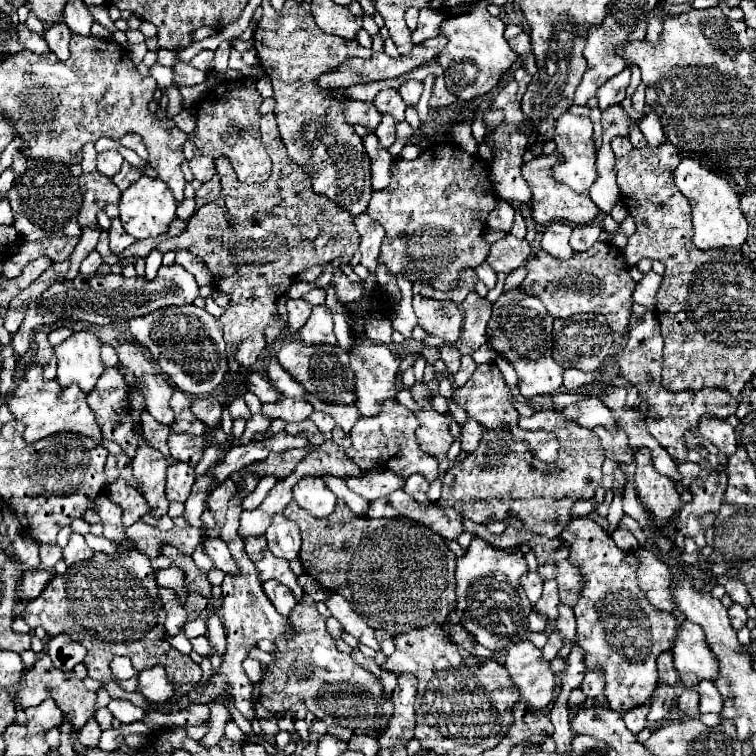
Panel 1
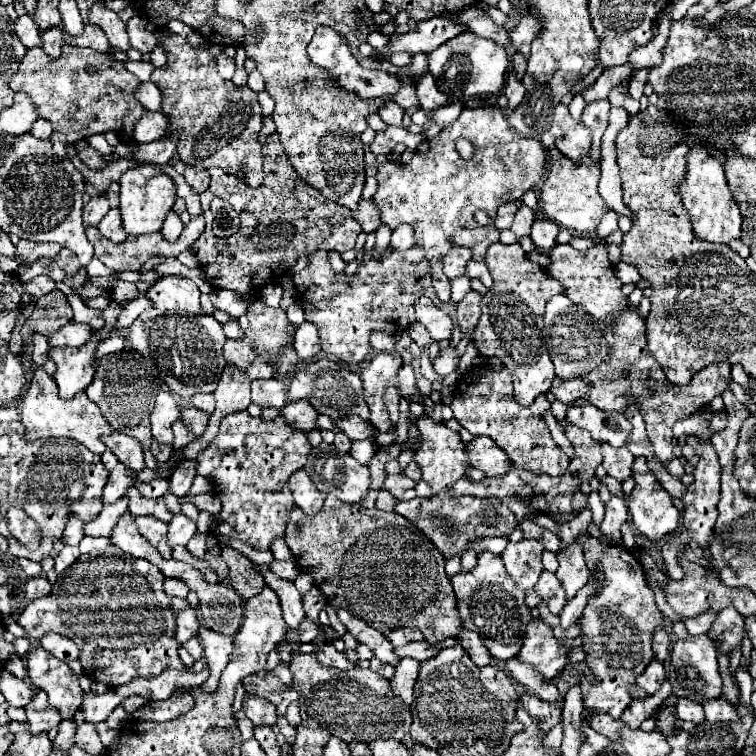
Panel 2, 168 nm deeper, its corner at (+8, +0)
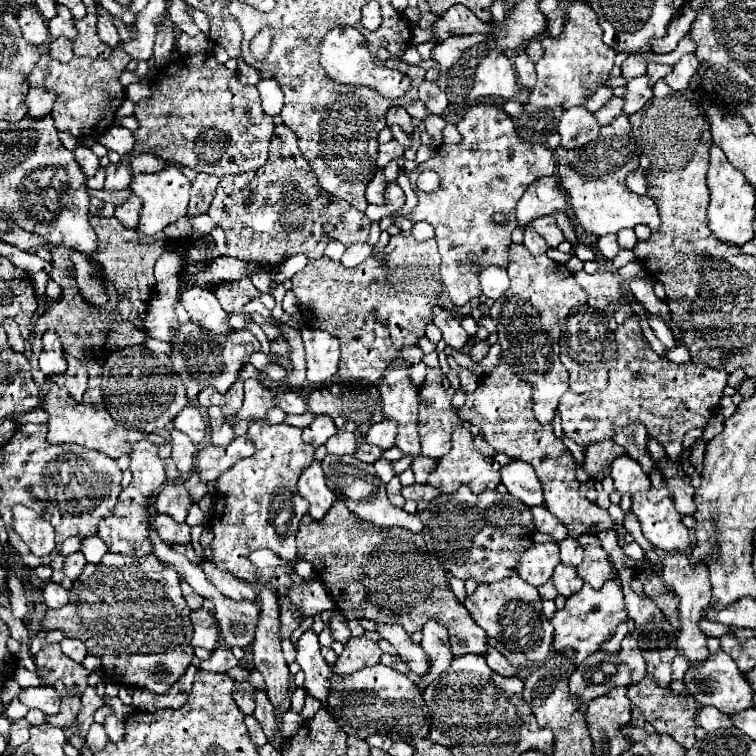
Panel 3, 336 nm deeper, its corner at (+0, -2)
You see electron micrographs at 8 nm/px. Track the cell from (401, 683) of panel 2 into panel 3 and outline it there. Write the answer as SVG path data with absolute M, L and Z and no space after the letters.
M429 620L423 626L423 650L427 652L429 660L431 660L431 676L423 676L423 684L419 684L421 690L425 690L425 686L429 682L433 682L443 670L449 668L453 654L449 650L449 634L447 628L443 624L439 624L437 620Z

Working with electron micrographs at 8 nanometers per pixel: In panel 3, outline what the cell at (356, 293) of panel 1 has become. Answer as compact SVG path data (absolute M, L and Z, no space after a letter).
M401 232L397 236L391 236L381 260L371 254L363 264L355 268L345 268L341 262L333 262L323 256L319 260L309 260L307 266L291 278L293 292L299 298L307 326L321 328L341 342L341 362L337 374L343 382L359 380L373 384L381 380L383 372L391 366L391 362L399 358L401 348L413 346L419 338L425 336L425 328L431 322L433 308L453 306L447 288L443 288L439 264L441 258L437 252L435 238L417 242L409 232Z

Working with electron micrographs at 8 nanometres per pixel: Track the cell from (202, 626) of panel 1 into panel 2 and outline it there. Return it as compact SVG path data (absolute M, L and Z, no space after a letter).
M201 626L198 638L203 646L205 658L207 658L207 666L211 670L211 676L201 686L201 690L215 692L217 690L215 686L219 684L219 676L221 676L223 668L227 666L229 655L234 650L233 637L216 633L209 628Z

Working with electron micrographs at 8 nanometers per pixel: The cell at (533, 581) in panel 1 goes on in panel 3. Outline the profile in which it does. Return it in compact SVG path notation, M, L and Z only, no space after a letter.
M555 542L533 544L527 552L523 552L517 574L531 586L543 586L559 562L559 546Z

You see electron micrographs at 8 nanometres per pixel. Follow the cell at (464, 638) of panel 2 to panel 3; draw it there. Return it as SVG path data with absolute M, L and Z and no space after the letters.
M489 646L489 652L487 652L485 660L487 660L489 668L491 668L493 672L501 674L501 676L519 676L519 668L511 666L509 660L507 660L503 654L499 654L495 648L491 648L491 646Z

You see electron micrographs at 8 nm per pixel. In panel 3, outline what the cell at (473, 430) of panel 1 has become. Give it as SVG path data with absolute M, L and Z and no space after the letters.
M513 460L511 464L501 468L501 484L509 494L519 498L527 506L543 504L543 488L535 474L535 470L521 460Z

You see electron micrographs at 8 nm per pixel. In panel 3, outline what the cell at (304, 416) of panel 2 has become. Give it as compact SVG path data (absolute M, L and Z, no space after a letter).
M315 416L313 424L307 426L307 428L303 428L303 438L309 444L313 444L315 448L319 448L319 446L327 444L327 440L331 436L335 436L337 432L339 430L337 430L337 426L333 424L333 420L329 416Z

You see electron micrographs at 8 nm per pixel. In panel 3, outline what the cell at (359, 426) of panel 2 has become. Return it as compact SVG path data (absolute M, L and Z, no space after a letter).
M381 420L379 424L373 424L365 442L375 444L383 450L389 450L395 446L395 438L397 438L397 422L395 420Z

